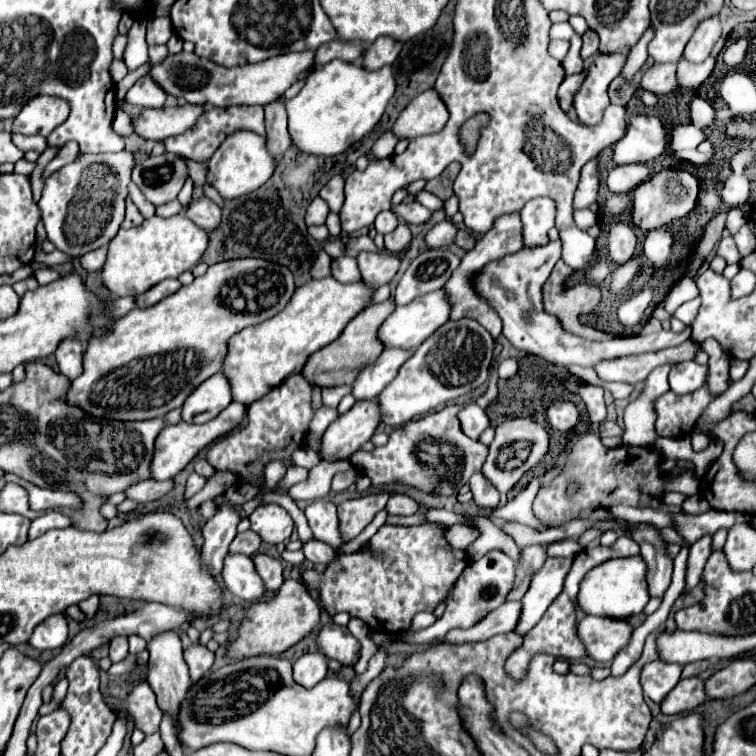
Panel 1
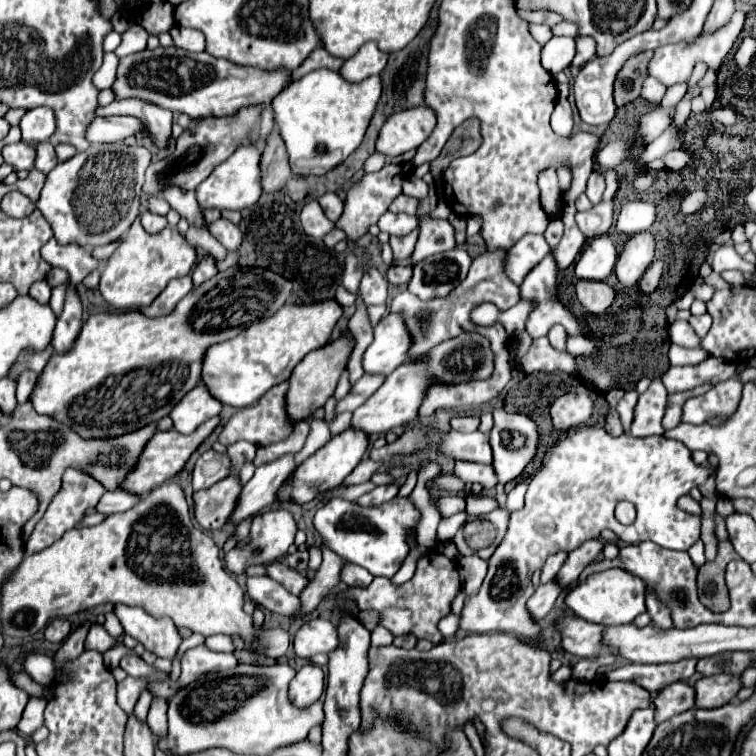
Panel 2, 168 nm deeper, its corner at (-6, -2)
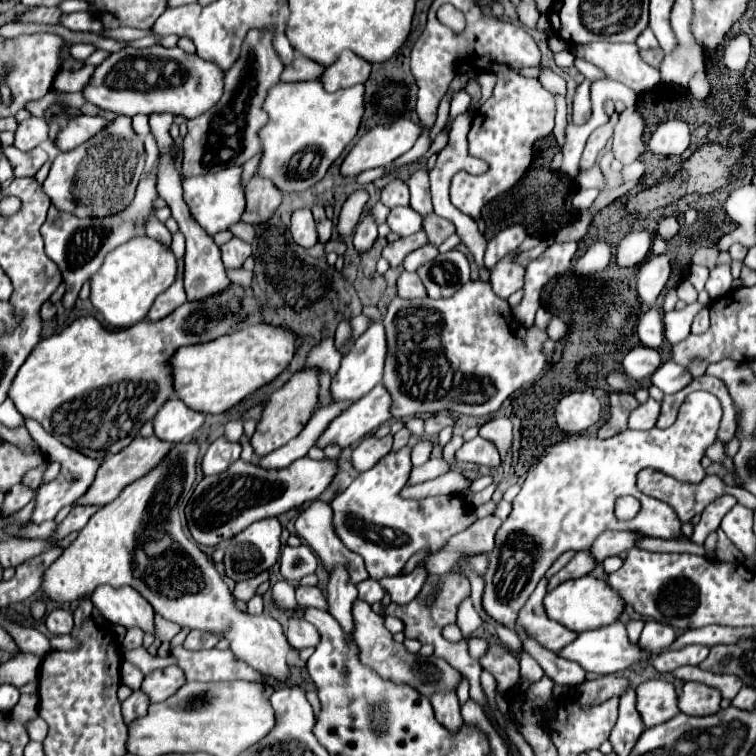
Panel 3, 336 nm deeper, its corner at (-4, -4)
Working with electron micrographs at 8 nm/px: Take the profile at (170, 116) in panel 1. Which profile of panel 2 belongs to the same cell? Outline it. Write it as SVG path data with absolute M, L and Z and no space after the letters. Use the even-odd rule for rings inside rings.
M95 117L87 127L87 141L91 143L123 143L125 137L137 135L143 123L135 117Z

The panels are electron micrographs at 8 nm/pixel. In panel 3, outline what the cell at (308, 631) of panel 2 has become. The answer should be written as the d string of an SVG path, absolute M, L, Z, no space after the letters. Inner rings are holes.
M293 617L289 619L287 639L293 649L305 649L305 647L317 647L321 641L321 635L309 621Z

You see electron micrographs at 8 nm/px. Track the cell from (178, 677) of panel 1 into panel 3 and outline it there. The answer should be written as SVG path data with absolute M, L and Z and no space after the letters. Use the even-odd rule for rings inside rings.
M101 585L91 595L91 601L109 623L125 629L139 627L141 631L155 635L155 611L137 591L133 591L133 587L113 589L109 585Z

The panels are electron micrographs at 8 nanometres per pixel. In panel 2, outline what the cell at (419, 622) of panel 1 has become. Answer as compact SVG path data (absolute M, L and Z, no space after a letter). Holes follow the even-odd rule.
M457 615L443 617L443 619L439 621L439 631L441 631L445 637L453 637L453 635L459 631L459 617L457 617Z

